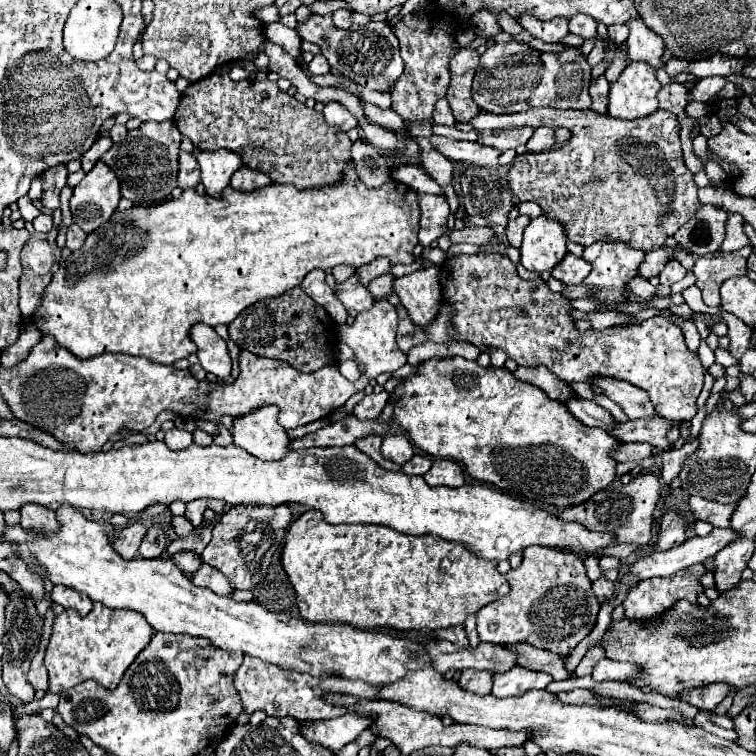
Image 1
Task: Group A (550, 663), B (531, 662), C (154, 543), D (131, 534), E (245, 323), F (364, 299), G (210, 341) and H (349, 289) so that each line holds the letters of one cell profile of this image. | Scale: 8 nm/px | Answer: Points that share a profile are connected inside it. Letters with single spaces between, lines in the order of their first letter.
A B
C
D
E
F H
G

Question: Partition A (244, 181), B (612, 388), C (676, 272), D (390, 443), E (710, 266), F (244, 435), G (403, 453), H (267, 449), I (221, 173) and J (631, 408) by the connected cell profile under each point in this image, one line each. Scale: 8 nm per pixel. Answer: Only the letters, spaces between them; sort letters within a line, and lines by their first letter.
A
B J
C
D G
E
F H
I

